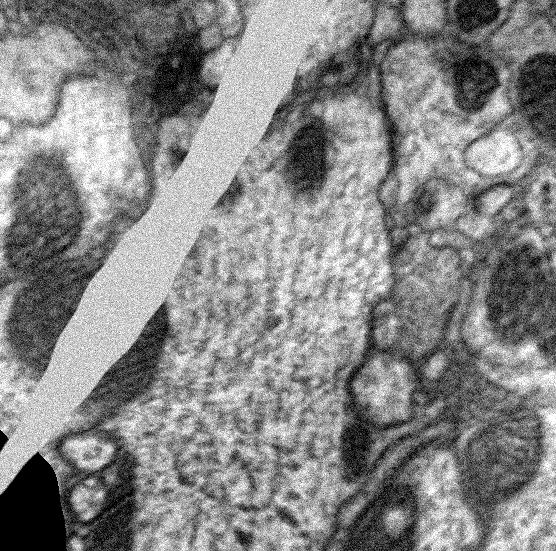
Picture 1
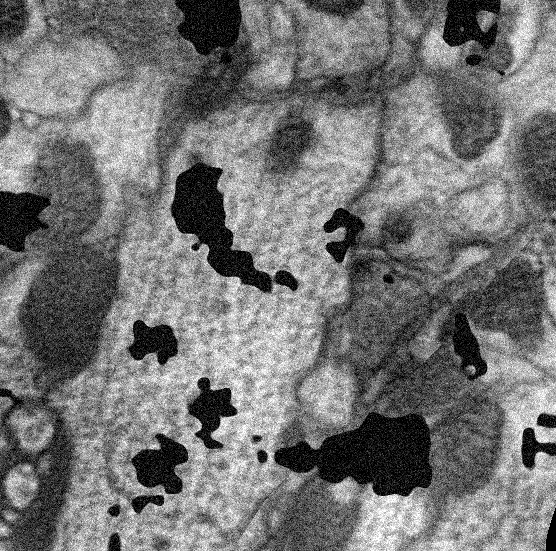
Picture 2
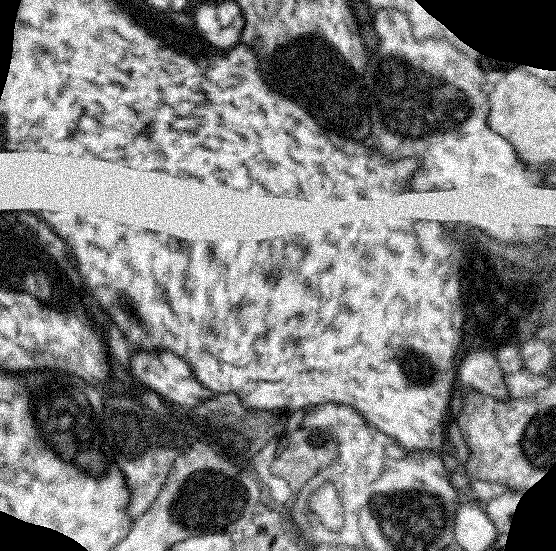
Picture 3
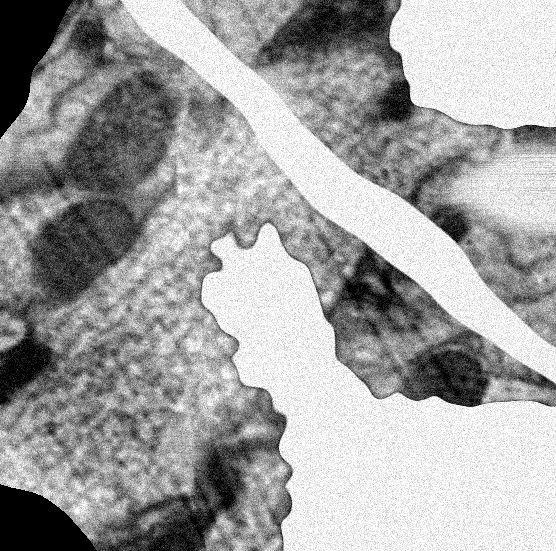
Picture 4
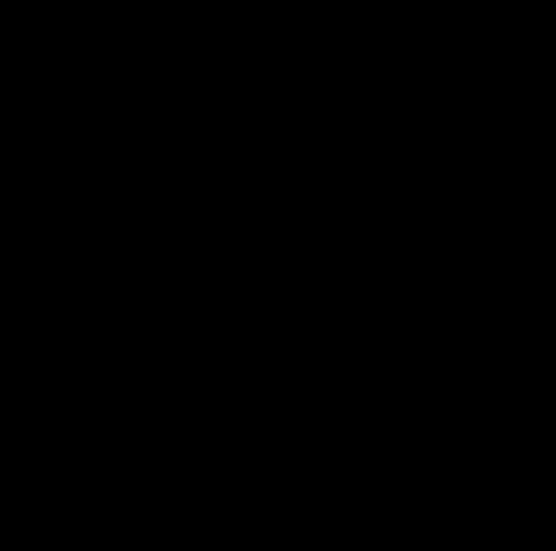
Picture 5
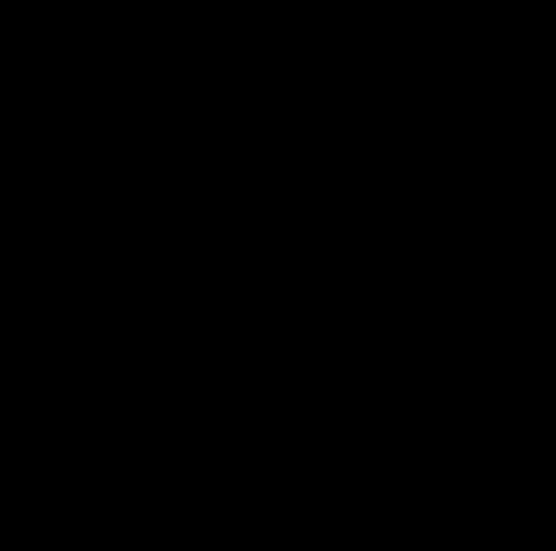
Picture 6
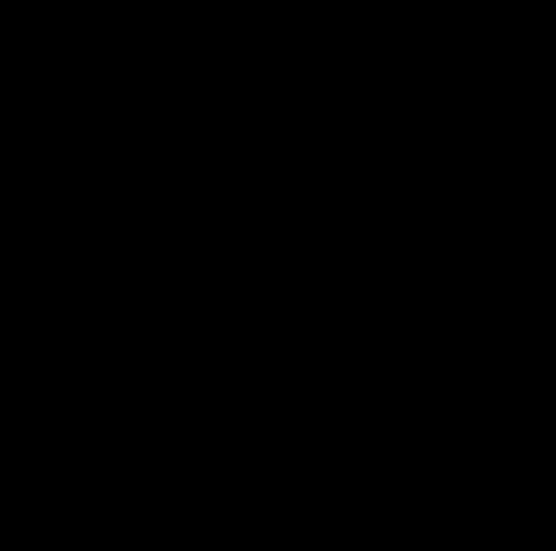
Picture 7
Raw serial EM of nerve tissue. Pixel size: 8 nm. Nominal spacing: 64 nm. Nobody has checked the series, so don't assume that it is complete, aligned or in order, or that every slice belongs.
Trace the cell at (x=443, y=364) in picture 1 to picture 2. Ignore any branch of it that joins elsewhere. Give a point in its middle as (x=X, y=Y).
(x=371, y=388)

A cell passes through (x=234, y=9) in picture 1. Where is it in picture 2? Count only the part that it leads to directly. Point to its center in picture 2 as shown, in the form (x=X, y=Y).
(x=281, y=23)

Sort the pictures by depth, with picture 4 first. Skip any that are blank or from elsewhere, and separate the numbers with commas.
4, 3, 2, 1

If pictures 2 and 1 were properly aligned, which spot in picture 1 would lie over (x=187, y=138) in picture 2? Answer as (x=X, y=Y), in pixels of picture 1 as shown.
(x=164, y=135)

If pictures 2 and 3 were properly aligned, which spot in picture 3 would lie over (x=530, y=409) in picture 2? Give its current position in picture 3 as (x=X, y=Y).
(x=93, y=505)

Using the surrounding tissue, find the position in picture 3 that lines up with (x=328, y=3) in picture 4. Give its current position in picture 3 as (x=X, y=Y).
(x=506, y=275)

